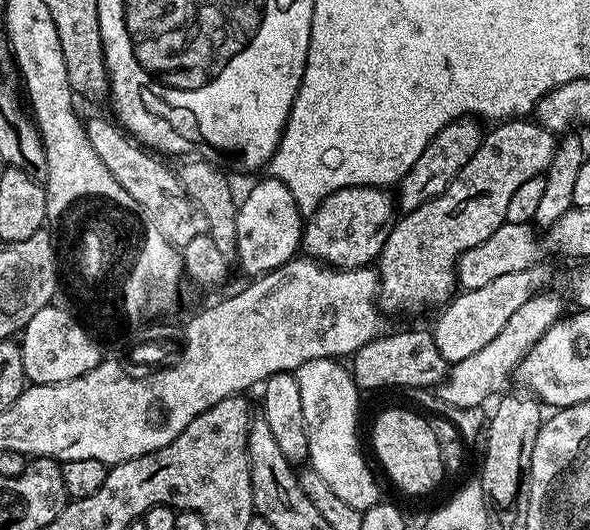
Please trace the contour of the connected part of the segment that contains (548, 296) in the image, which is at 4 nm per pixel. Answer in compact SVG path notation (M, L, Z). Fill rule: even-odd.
M549 291L535 294L523 302L523 306L511 314L507 326L503 326L503 330L499 330L499 334L495 334L495 338L491 338L483 350L471 354L471 358L463 358L463 362L448 369L439 388L443 403L453 408L477 408L492 392L502 391L500 388L516 373L517 363L527 354L527 350L531 350L531 346L535 346L535 342L539 342L539 338L543 338L543 334L547 334L547 330L551 330L553 323L561 319L566 311L564 302Z

